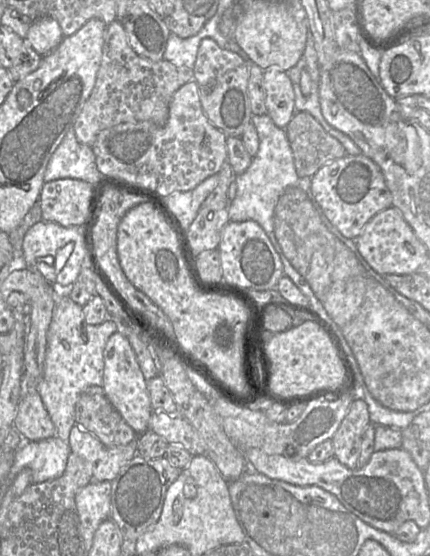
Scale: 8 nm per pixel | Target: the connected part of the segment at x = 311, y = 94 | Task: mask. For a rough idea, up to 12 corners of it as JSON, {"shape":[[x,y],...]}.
{"shape":[[309,32],[302,56],[286,74],[296,112],[316,118],[342,143],[348,156],[359,151],[352,139],[331,127],[319,102],[320,67]]}

